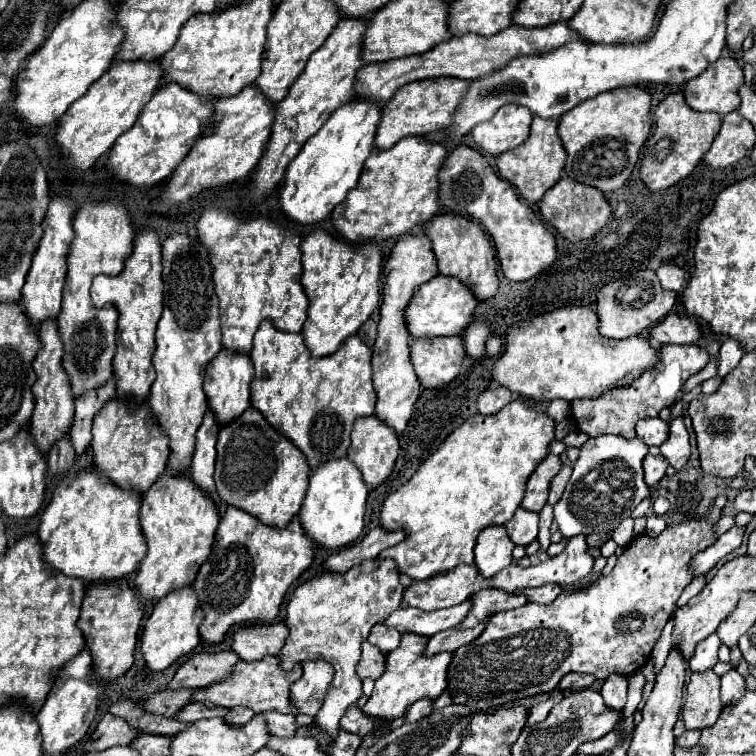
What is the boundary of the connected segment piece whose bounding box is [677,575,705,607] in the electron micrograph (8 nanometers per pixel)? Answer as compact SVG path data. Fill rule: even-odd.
M703 575L703 577L695 577L695 579L685 587L685 591L681 593L681 597L677 599L677 607L687 605L687 601L689 601L691 597L695 597L703 587L705 587L705 575Z

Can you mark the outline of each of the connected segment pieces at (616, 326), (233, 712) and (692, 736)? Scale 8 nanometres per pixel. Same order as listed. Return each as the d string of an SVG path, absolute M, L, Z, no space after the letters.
M637 271L629 279L611 281L597 293L597 317L599 333L613 339L627 339L639 335L643 329L659 323L675 305L677 293L665 291L653 271Z
M231 707L229 713L225 715L225 721L231 725L245 725L253 719L253 711L249 707Z
M685 731L681 737L675 739L675 743L677 743L679 747L693 747L693 745L697 745L699 735L701 735L699 731Z

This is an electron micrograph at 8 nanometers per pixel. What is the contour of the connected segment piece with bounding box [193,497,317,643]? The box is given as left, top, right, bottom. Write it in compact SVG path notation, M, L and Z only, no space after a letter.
M219 497L215 501L219 513L225 515L215 535L213 551L193 583L205 613L199 631L201 637L211 643L219 643L231 625L253 623L255 619L257 623L271 623L279 613L287 589L311 565L317 551L317 543L303 531L297 515L287 527L279 529L261 523L255 515L237 507L227 507Z

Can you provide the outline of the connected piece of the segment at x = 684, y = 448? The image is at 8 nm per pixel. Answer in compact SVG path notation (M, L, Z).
M681 417L671 421L671 433L659 449L661 449L661 455L669 461L669 465L677 473L683 471L683 467L687 465L687 459L689 459L689 433L687 433Z

